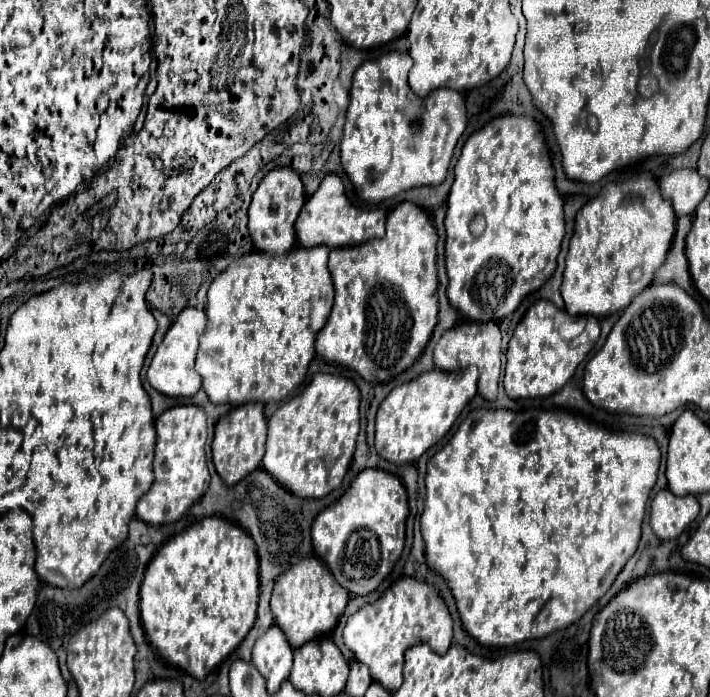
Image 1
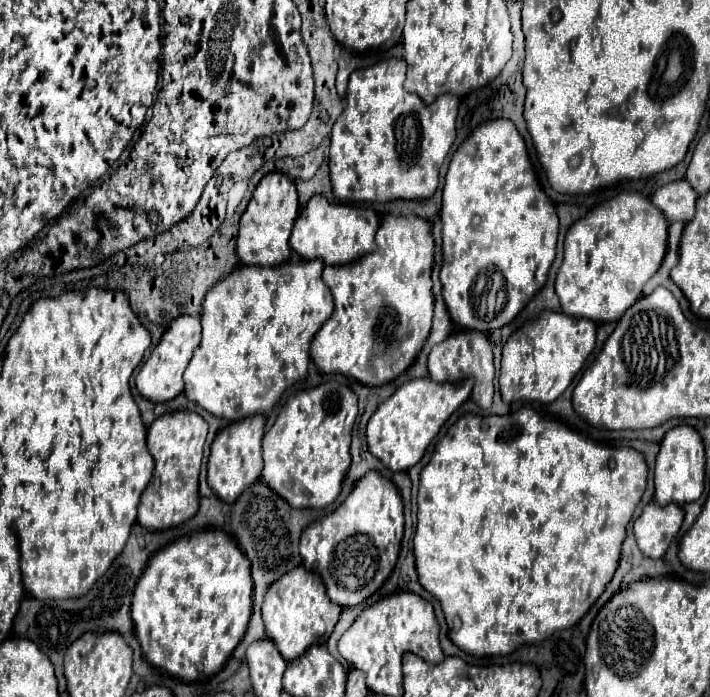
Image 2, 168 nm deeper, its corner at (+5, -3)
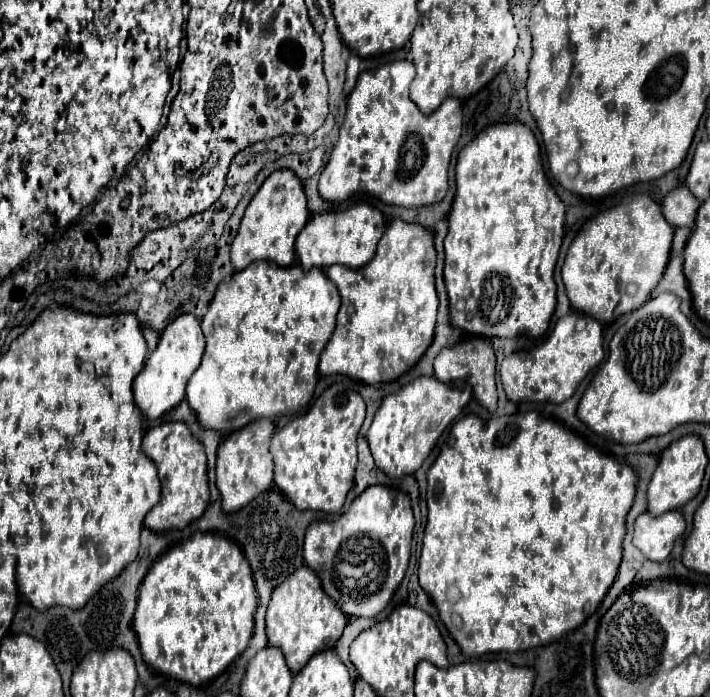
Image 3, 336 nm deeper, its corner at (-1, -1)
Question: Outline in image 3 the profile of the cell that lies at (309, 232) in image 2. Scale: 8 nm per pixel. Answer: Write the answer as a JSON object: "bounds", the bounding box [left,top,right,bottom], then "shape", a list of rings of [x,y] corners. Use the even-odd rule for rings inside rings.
{"bounds":[296,202,386,270],"shape":[[[366,202],[354,204],[342,212],[326,212],[314,214],[302,232],[296,238],[296,254],[302,270],[310,270],[314,266],[328,268],[332,264],[342,264],[348,268],[362,268],[374,256],[376,244],[382,238],[386,228],[386,220],[382,212]]]}

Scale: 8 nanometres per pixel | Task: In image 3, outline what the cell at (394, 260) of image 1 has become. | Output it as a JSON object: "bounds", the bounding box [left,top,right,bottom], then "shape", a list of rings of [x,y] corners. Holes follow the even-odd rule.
{"bounds":[320,218,438,384],"shape":[[[400,218],[386,228],[376,256],[362,270],[330,266],[326,274],[338,286],[342,306],[336,330],[320,356],[320,374],[342,374],[364,384],[380,384],[392,382],[414,367],[434,336],[438,308],[434,266],[434,234]]]}

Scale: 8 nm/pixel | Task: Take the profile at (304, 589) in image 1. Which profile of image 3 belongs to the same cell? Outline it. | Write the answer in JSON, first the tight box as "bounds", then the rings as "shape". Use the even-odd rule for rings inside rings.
{"bounds":[266,566,346,674],"shape":[[[300,566],[294,574],[290,574],[290,578],[286,578],[286,582],[282,582],[282,586],[274,588],[266,610],[268,646],[280,648],[286,656],[290,672],[298,674],[316,652],[336,646],[346,622],[346,614],[342,614],[338,606],[334,606],[334,602],[326,598],[326,592],[322,590],[322,584],[318,582],[314,570]]]}

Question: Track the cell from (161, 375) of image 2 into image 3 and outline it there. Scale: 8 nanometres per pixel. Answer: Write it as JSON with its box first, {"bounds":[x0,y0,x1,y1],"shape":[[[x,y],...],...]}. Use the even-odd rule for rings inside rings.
{"bounds":[134,314,204,420],"shape":[[[182,314],[174,322],[170,322],[158,340],[156,350],[146,360],[142,372],[134,378],[134,404],[144,414],[144,420],[158,420],[168,410],[176,408],[184,400],[184,388],[188,378],[200,366],[204,354],[204,334],[200,328],[200,320],[192,314]]]}

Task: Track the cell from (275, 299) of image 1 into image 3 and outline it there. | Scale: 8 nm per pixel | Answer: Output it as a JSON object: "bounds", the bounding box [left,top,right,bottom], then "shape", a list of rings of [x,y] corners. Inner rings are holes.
{"bounds":[186,262,340,436],"shape":[[[252,262],[246,270],[234,272],[226,282],[220,282],[218,290],[214,294],[214,300],[210,302],[210,308],[208,308],[206,316],[202,318],[202,332],[206,336],[206,352],[204,352],[202,364],[190,376],[188,386],[186,386],[186,400],[188,400],[190,408],[192,408],[192,412],[196,414],[198,424],[202,428],[206,428],[206,430],[218,432],[220,436],[228,436],[228,434],[244,428],[252,420],[258,420],[258,418],[274,420],[276,416],[294,414],[294,412],[298,412],[298,408],[304,408],[310,402],[312,394],[314,394],[314,386],[316,386],[316,380],[318,380],[318,358],[320,358],[324,346],[328,344],[328,340],[330,340],[330,336],[332,336],[332,332],[336,328],[338,308],[340,308],[338,288],[328,280],[326,272],[318,270],[318,268],[314,268],[310,272],[304,272],[302,268],[292,268],[292,266],[284,268],[284,266],[278,266],[276,262]]]}

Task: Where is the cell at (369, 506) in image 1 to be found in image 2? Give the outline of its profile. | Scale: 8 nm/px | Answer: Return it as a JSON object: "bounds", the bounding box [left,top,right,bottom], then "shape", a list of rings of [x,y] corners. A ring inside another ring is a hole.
{"bounds":[300,472,404,608],"shape":[[[366,472],[348,498],[326,518],[312,522],[300,538],[302,564],[316,570],[332,602],[350,608],[372,596],[394,570],[404,534],[404,504],[398,488],[380,472]]]}

